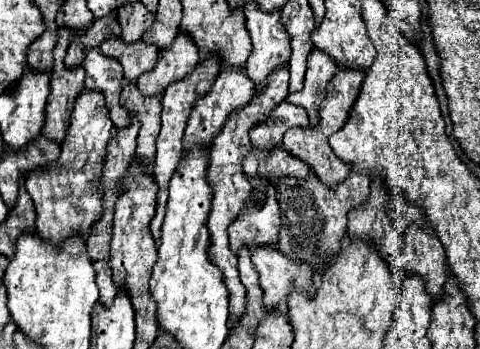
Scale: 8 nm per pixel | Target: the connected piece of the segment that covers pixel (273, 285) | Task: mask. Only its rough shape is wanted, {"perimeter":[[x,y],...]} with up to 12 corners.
{"perimeter":[[276,245],[254,247],[266,311],[286,311],[292,291],[314,295],[310,267]]}

